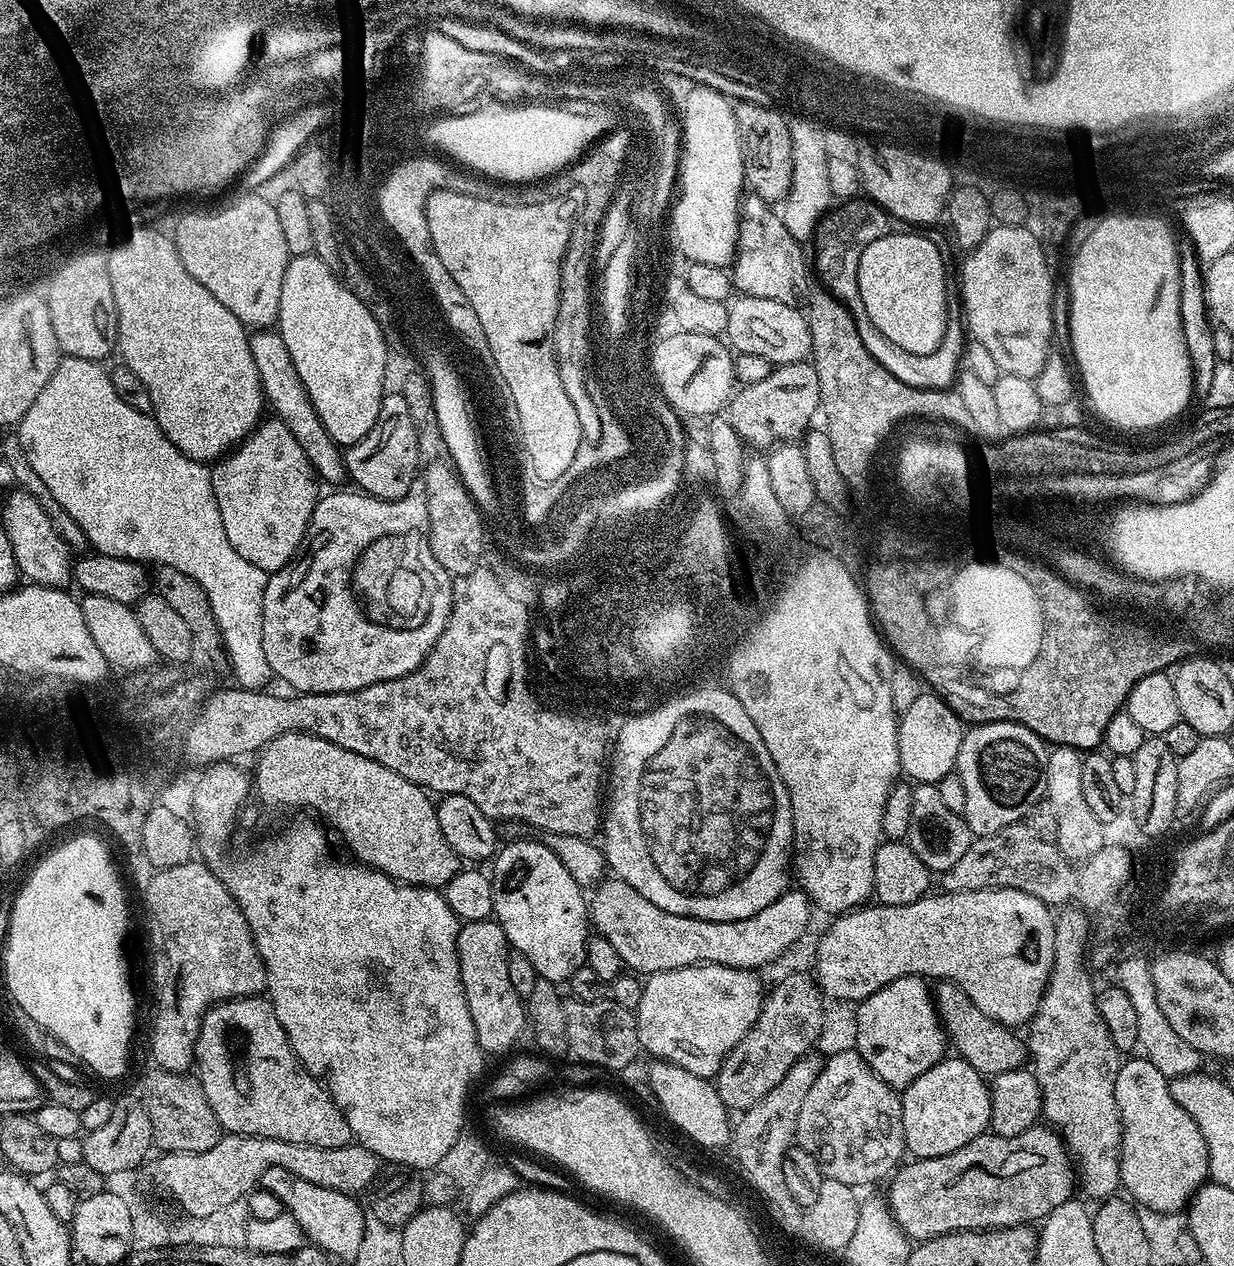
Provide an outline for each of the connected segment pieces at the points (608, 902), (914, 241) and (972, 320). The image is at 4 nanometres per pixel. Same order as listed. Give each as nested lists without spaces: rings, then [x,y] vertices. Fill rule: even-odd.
[[[615,878],[601,880],[590,896],[591,927],[618,950],[618,958],[622,958],[625,969],[636,974],[678,970],[695,964],[761,970],[774,963],[791,944],[799,942],[800,935],[808,928],[812,912],[812,901],[799,890],[783,892],[766,906],[766,910],[758,910],[758,914],[734,922],[710,922],[670,914],[654,906],[654,902],[646,902],[634,886]]]
[[[916,231],[912,234],[888,233],[886,236],[870,242],[870,246],[866,246],[866,250],[862,250],[862,258],[858,258],[858,294],[862,294],[862,306],[866,306],[868,323],[873,324],[882,334],[886,334],[886,338],[890,338],[890,342],[894,342],[894,346],[898,346],[910,354],[921,356],[936,352],[942,342],[942,334],[946,334],[946,282],[950,279],[950,272],[944,269],[944,255],[945,253],[938,246],[934,246],[931,235],[922,236],[919,231]]]
[[[996,224],[986,234],[986,238],[982,238],[982,242],[978,242],[976,248],[971,249],[967,253],[968,256],[964,260],[964,265],[960,268],[960,276],[958,275],[958,283],[960,286],[960,298],[964,305],[964,318],[966,321],[967,331],[970,333],[972,340],[982,342],[982,346],[986,346],[987,352],[994,358],[994,362],[998,362],[1001,372],[1006,374],[1018,374],[1018,378],[1026,378],[1027,380],[1035,380],[1037,374],[1042,370],[1042,366],[1046,362],[1048,353],[1053,347],[1052,344],[1052,272],[1048,269],[1048,260],[1046,257],[1046,249],[1040,240],[1034,236],[1028,227],[1019,224]]]

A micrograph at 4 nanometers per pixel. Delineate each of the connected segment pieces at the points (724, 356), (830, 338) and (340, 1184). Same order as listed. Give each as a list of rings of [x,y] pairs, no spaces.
[[[690,332],[674,334],[673,337],[661,336],[655,341],[650,352],[651,375],[654,377],[655,384],[661,394],[668,400],[670,407],[681,417],[700,415],[711,418],[729,403],[733,397],[734,389],[737,387],[734,366],[732,365],[733,359],[734,356],[729,345],[719,335]]]
[[[813,287],[806,297],[807,304],[806,315],[812,339],[810,363],[818,374],[819,409],[828,415],[826,431],[835,465],[838,466],[838,474],[842,474],[842,478],[848,481],[849,485],[859,485],[861,473],[864,473],[863,466],[868,462],[868,452],[876,446],[877,440],[880,440],[880,436],[888,430],[893,421],[897,420],[897,417],[913,413],[921,421],[945,420],[948,426],[955,426],[960,430],[972,429],[974,422],[962,402],[962,394],[958,394],[952,388],[915,388],[906,386],[906,382],[898,382],[898,378],[894,378],[894,374],[890,374],[890,370],[886,370],[886,366],[882,366],[882,362],[878,362],[878,358],[874,358],[874,354],[870,354],[866,346],[862,346],[862,338],[858,338],[858,330],[854,326],[850,310],[846,310],[846,306],[838,302],[838,298],[830,295],[825,288]]]
[[[224,1134],[221,1135],[217,1144],[210,1146],[210,1150],[205,1152],[165,1152],[157,1157],[156,1161],[155,1159],[151,1161],[151,1164],[153,1163],[152,1180],[158,1187],[168,1191],[169,1198],[180,1207],[179,1211],[184,1214],[191,1211],[214,1215],[231,1209],[235,1200],[243,1201],[248,1193],[260,1184],[262,1174],[268,1168],[290,1170],[290,1174],[297,1180],[314,1182],[314,1186],[326,1186],[330,1190],[349,1194],[360,1194],[363,1188],[371,1189],[382,1172],[380,1157],[355,1142],[327,1148],[326,1146],[306,1146],[298,1142],[282,1142],[278,1138]]]

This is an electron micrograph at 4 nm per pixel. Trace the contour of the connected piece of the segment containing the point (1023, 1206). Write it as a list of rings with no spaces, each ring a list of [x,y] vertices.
[[[1048,1126],[1031,1128],[1014,1138],[985,1134],[945,1156],[913,1159],[911,1163],[897,1167],[894,1175],[887,1181],[886,1203],[898,1226],[912,1242],[933,1240],[935,1236],[945,1236],[951,1232],[1012,1228],[1015,1224],[1031,1225],[1033,1222],[1043,1221],[1050,1210],[1073,1199],[1074,1189],[1078,1184],[1072,1157],[1068,1155],[1057,1132]]]

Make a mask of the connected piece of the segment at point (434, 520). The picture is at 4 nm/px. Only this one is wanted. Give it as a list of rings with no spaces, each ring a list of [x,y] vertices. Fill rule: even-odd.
[[[451,463],[432,464],[426,468],[423,469],[422,479],[426,490],[430,550],[434,550],[434,558],[438,558],[438,566],[442,566],[442,570],[452,576],[466,574],[476,562],[480,551],[479,520],[475,513],[477,504]]]

